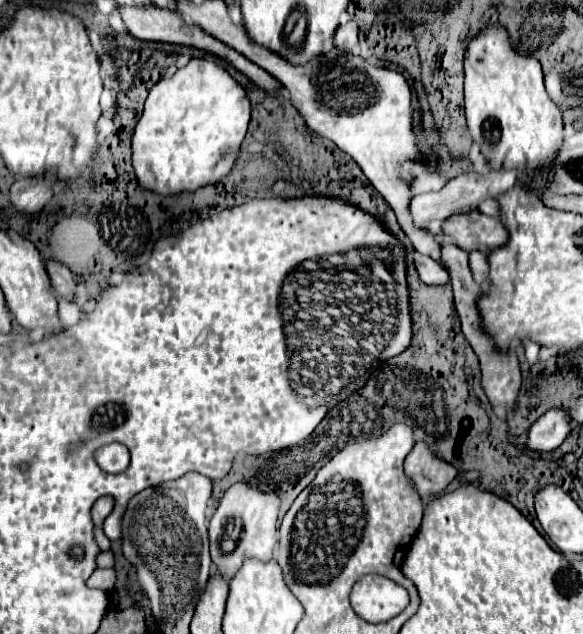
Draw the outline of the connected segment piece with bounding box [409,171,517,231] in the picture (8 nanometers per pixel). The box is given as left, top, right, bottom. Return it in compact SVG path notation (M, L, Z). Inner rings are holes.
M499 171L499 173L487 173L487 175L477 175L477 173L463 173L455 179L451 179L441 191L431 191L431 193L423 193L423 195L415 195L409 203L409 215L411 215L411 223L417 229L427 229L427 231L435 231L441 227L441 223L455 213L465 213L471 209L477 209L481 201L485 199L493 199L499 193L503 193L503 189L509 189L511 185L515 185L515 177L517 173L511 171Z

